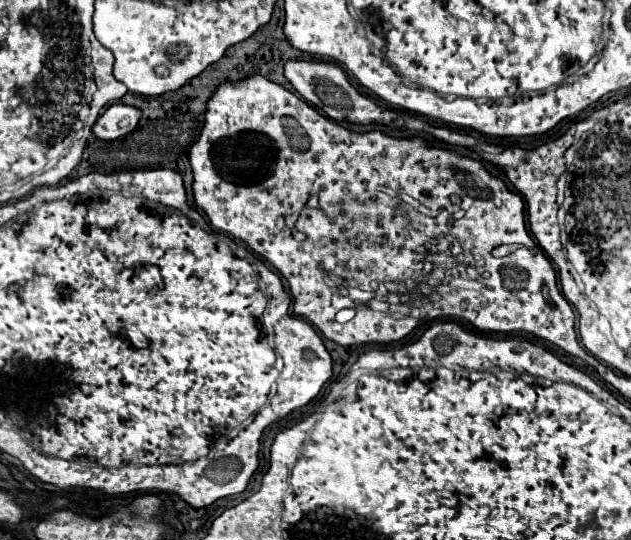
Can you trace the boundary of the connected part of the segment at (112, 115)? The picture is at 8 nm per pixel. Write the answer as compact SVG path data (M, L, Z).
M117 102L103 112L103 116L95 122L93 132L99 140L117 140L133 132L139 118L141 118L141 110L137 106Z

